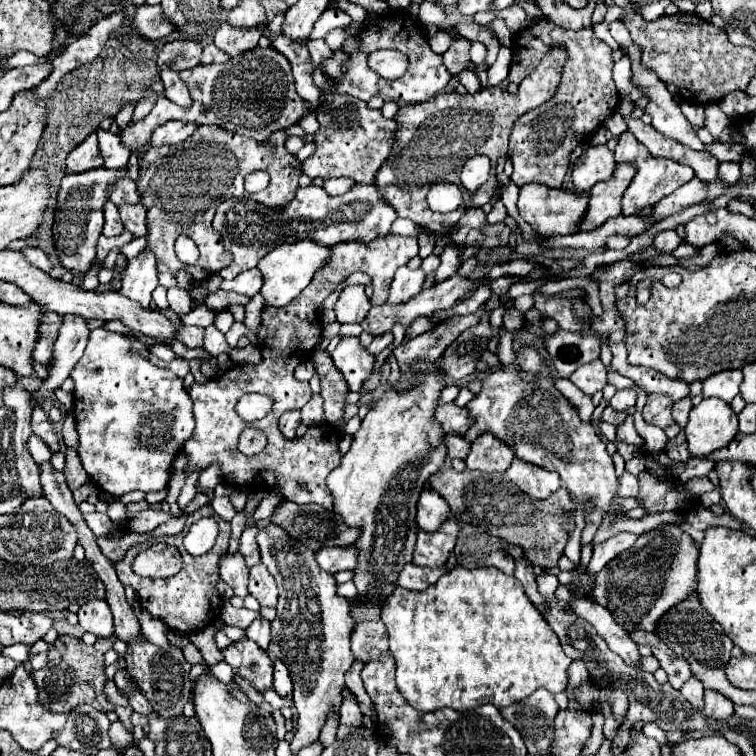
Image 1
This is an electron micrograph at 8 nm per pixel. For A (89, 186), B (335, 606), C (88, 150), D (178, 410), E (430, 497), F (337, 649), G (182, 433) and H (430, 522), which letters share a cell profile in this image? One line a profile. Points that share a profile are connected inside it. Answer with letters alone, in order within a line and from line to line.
A
B F
C
D G
E H

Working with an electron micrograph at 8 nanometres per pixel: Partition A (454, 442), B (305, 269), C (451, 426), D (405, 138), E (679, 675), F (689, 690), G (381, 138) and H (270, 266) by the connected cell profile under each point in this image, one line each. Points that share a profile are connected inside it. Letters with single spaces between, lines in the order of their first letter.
A
B H
C
D
E
F
G

